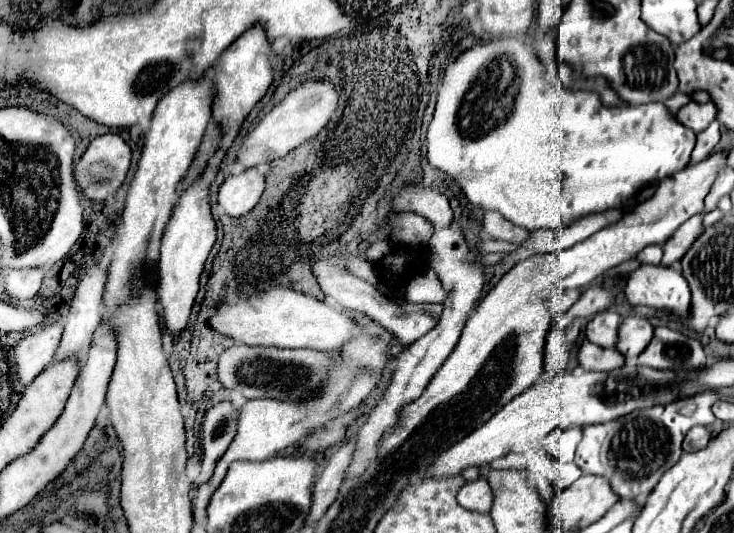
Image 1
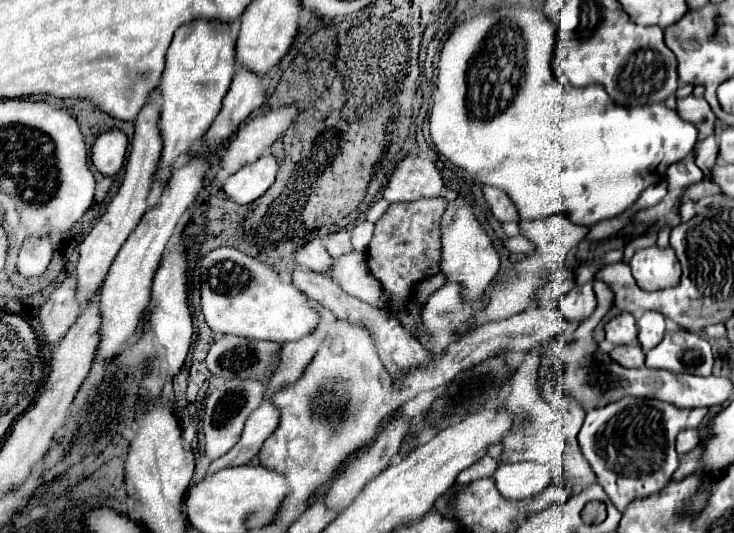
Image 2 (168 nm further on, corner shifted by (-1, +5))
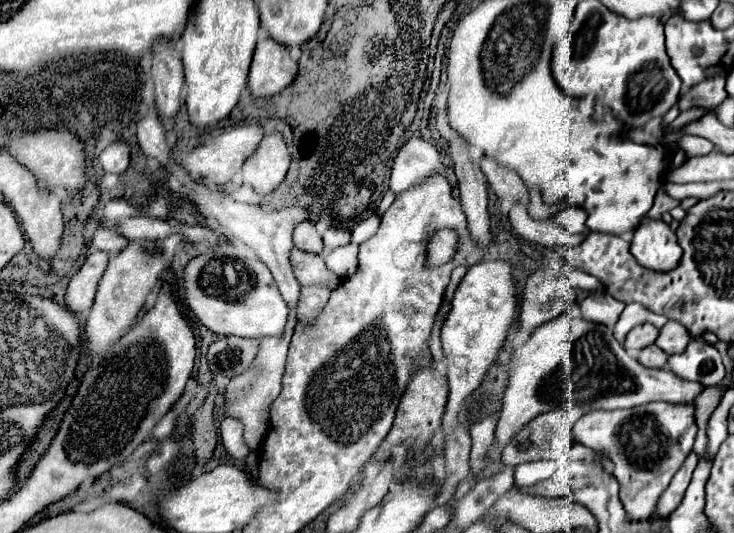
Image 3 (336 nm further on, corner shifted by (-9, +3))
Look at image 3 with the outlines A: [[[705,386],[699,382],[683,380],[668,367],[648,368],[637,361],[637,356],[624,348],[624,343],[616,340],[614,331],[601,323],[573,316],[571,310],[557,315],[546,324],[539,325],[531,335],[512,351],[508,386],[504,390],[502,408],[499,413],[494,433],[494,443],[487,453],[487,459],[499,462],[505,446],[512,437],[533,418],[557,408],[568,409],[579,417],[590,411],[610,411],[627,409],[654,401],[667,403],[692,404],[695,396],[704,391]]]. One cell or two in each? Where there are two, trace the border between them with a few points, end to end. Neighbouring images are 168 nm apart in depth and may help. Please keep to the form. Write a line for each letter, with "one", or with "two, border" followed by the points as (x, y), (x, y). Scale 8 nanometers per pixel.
A: one

